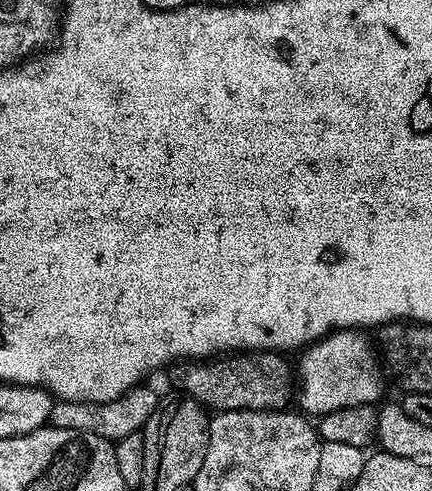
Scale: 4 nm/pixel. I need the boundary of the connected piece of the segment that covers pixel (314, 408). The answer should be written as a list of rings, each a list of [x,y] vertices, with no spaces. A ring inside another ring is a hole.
[[[336,330],[302,349],[299,380],[303,383],[303,400],[307,403],[305,412],[308,417],[318,418],[333,410],[376,403],[375,399],[383,392],[384,373],[376,353],[373,348],[371,353],[363,336],[366,335],[359,330]]]

